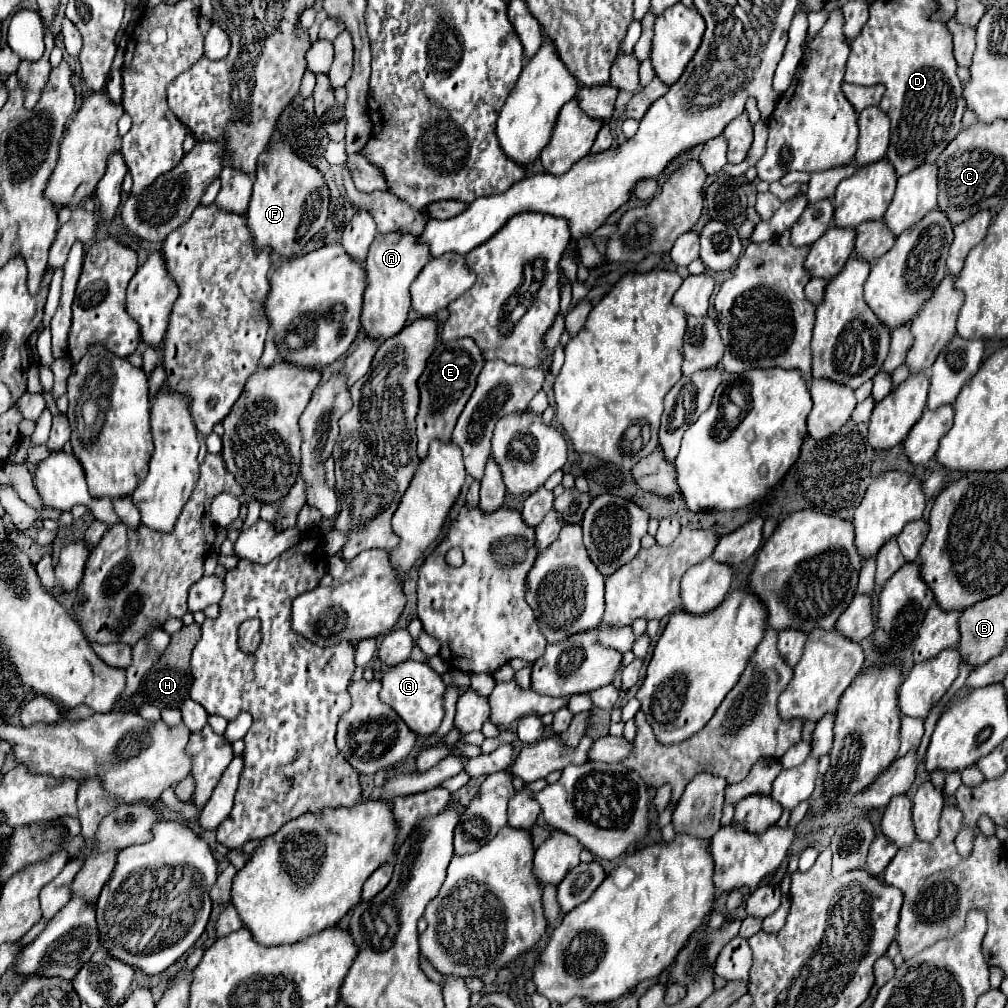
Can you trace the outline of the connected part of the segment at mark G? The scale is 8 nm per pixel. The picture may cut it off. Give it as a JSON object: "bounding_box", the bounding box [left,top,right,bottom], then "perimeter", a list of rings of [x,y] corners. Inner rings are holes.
{"bounding_box":[381,659,447,737],"perimeter":[[[407,659],[391,667],[383,675],[381,699],[397,711],[397,715],[409,725],[411,731],[415,731],[421,737],[429,737],[435,733],[435,729],[441,725],[445,717],[445,707],[443,707],[445,691],[447,691],[447,685],[443,683],[441,675],[433,667],[429,667],[423,661]]]}

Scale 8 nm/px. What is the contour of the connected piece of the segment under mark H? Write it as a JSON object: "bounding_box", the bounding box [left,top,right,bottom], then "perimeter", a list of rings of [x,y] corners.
{"bounding_box":[129,623,201,709],"perimeter":[[[197,623],[183,627],[181,631],[171,635],[169,647],[161,655],[161,659],[151,667],[151,671],[141,679],[139,689],[129,699],[133,703],[133,707],[147,703],[147,705],[155,705],[157,709],[179,709],[183,705],[183,701],[189,697],[189,689],[191,689],[191,673],[189,673],[191,651],[197,645],[199,637],[201,637],[201,627]]]}

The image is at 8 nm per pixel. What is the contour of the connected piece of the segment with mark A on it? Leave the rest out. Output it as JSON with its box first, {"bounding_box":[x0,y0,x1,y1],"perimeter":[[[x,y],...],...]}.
{"bounding_box":[361,233,431,341],"perimeter":[[[387,233],[375,237],[365,261],[367,289],[365,289],[363,311],[361,311],[361,327],[369,339],[379,341],[401,333],[401,329],[407,323],[407,313],[411,309],[409,287],[429,259],[431,259],[429,247],[421,245],[413,235]]]}

